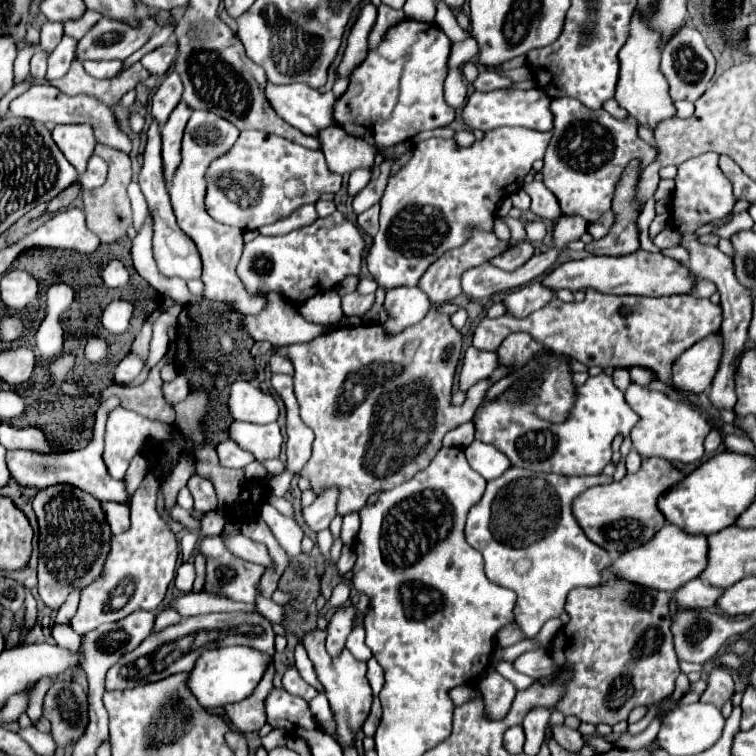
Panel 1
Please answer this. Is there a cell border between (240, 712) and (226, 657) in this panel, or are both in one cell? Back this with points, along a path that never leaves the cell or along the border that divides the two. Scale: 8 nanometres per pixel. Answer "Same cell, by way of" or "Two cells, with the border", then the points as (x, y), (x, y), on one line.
Two cells, with the border (223, 708), (247, 698), (260, 683), (268, 664), (272, 660)

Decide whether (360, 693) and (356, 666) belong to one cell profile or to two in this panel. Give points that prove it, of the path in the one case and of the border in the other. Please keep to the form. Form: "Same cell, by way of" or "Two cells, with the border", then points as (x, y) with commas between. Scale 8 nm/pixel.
Same cell, by way of (349, 680)

